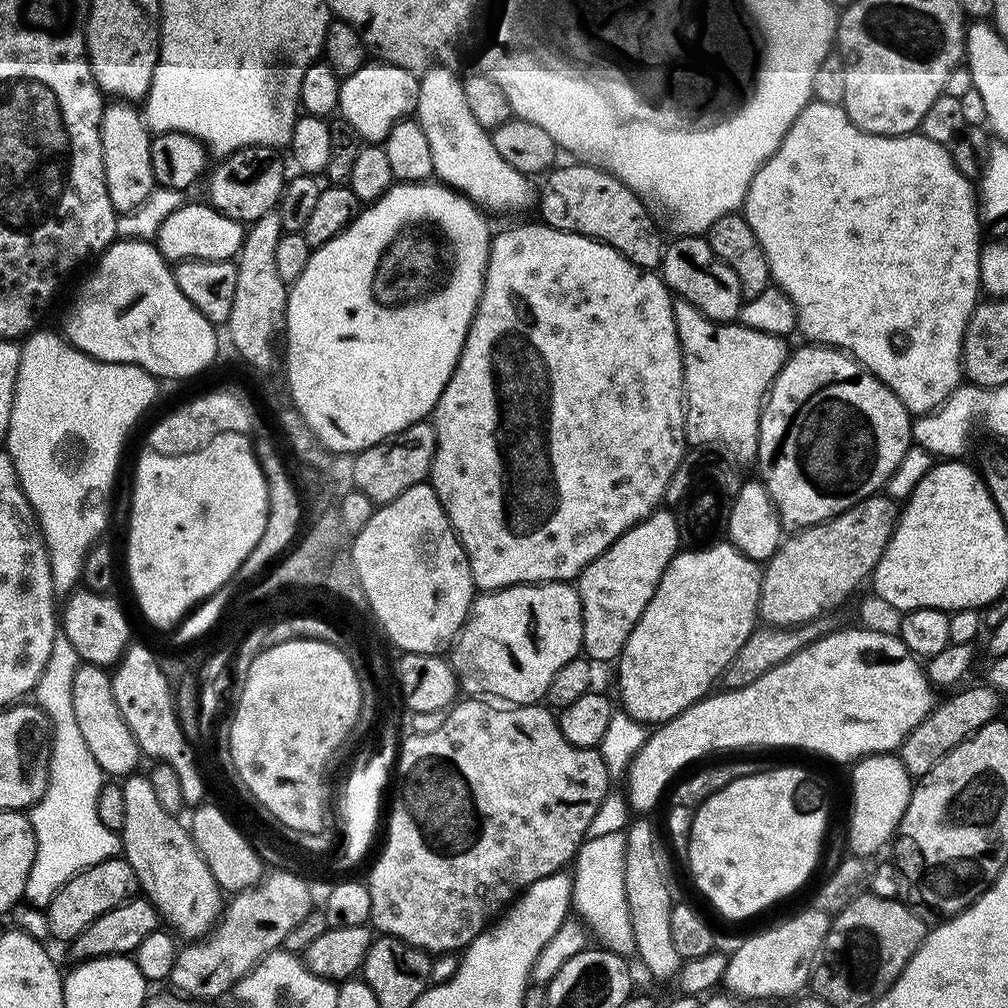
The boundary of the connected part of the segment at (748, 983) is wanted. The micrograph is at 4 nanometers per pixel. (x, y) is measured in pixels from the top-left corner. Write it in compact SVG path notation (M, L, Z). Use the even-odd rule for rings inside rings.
M813 906L765 932L756 932L746 937L727 957L723 987L728 987L725 989L733 997L745 1002L799 997L803 993L800 991L811 985L812 973L816 971L822 956L824 935L828 932L829 923L829 913L819 906Z

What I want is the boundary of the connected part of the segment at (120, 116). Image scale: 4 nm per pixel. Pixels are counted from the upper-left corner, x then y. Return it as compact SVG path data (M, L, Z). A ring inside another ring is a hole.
M128 102L109 103L104 109L100 127L106 190L117 214L138 210L138 206L142 206L146 198L150 198L153 188L157 187L150 170L150 128L146 120L144 125L143 118L132 108L135 107Z

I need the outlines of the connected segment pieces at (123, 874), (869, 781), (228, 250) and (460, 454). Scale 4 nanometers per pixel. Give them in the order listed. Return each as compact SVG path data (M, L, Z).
M123 858L103 860L80 872L70 882L66 882L52 895L52 901L46 906L48 926L51 935L71 938L79 934L90 922L94 922L104 912L117 908L129 899L128 891L134 888L132 868Z
M879 752L876 756L863 757L851 765L852 768L852 809L848 812L848 849L851 855L861 858L872 858L875 852L893 843L899 833L900 823L906 814L906 806L910 806L914 778L906 770L899 755L891 752Z
M181 203L179 208L162 222L162 226L154 237L165 261L181 260L232 260L239 253L246 235L246 228L241 221L231 220L223 216L211 203Z
M543 222L536 224L520 224L517 228L508 228L505 232L500 232L491 237L488 245L488 264L484 268L484 285L480 291L480 296L476 299L476 312L472 315L472 321L468 323L468 333L464 338L464 345L460 350L450 378L442 390L442 394L436 403L436 411L430 417L430 423L436 435L436 449L432 458L432 471L430 473L430 483L442 506L446 510L449 522L456 531L456 537L464 548L464 553L468 556L472 580L476 583L477 589L481 593L496 592L499 588L509 588L515 584L554 584L557 582L572 582L583 572L584 567L594 558L598 558L616 539L626 530L630 530L638 522L642 522L651 514L657 511L665 503L664 495L666 486L670 486L670 478L674 470L686 458L686 437L684 434L684 367L682 366L682 354L680 353L680 343L676 333L676 323L674 322L674 310L672 309L674 297L668 291L667 284L655 271L647 268L639 268L634 262L630 262L618 250L606 246L602 242L592 240L588 236L579 236L573 232L563 232L557 228L550 227Z

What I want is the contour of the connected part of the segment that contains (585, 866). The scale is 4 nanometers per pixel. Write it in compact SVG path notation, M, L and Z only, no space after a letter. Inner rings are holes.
M588 846L581 847L574 861L575 868L570 903L575 915L587 925L592 936L594 934L600 939L597 941L609 952L635 953L634 934L630 926L630 914L623 888L623 851L596 853L591 852Z

